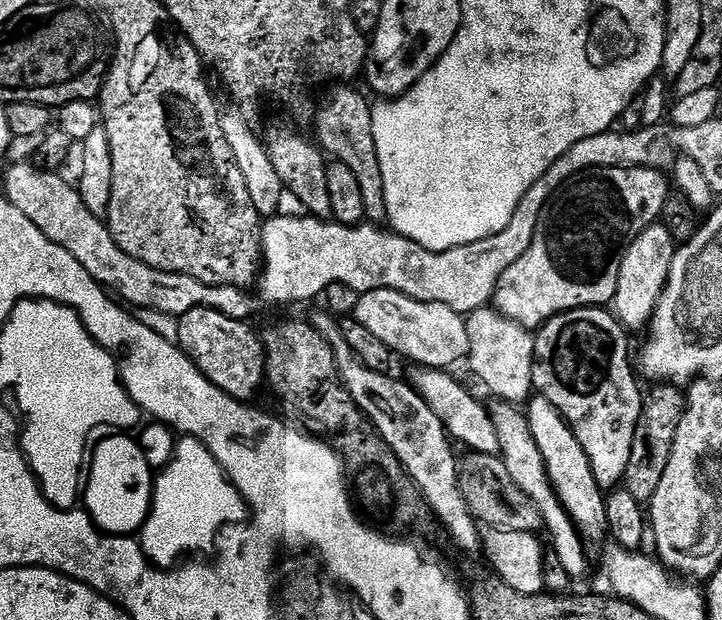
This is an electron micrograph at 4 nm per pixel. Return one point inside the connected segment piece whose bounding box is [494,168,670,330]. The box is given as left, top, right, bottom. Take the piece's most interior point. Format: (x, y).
(588, 224)

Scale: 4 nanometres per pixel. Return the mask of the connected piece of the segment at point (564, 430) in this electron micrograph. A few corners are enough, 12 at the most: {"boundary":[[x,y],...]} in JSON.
{"boundary":[[527,401],[550,483],[589,545],[609,535],[606,492],[558,406]]}

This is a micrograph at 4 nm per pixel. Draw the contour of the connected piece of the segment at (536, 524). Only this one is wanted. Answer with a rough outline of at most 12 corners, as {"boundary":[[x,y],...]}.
{"boundary":[[469,451],[460,489],[498,532],[539,533],[538,506],[499,455]]}

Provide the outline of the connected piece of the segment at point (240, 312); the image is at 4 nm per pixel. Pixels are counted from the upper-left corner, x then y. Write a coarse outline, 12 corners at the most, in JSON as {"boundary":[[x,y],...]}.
{"boundary":[[32,162],[2,188],[125,305],[249,319],[245,289],[130,258],[79,187]]}

